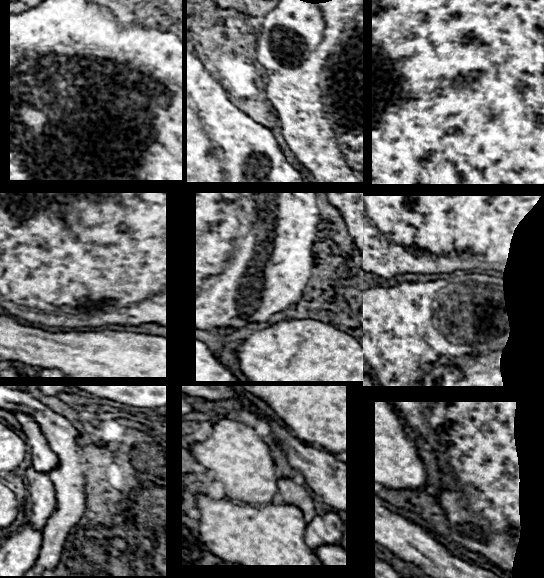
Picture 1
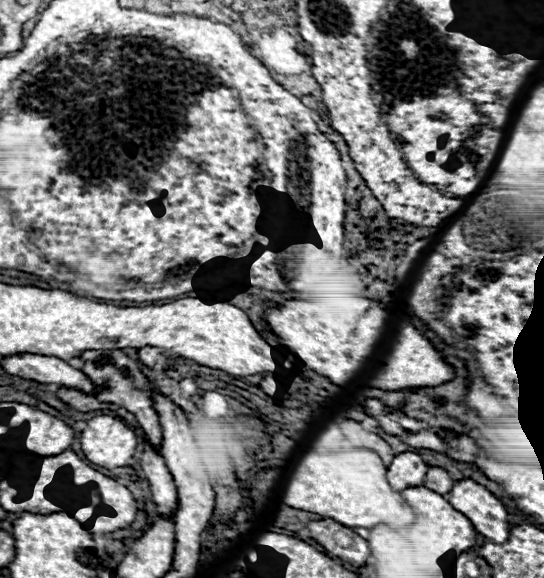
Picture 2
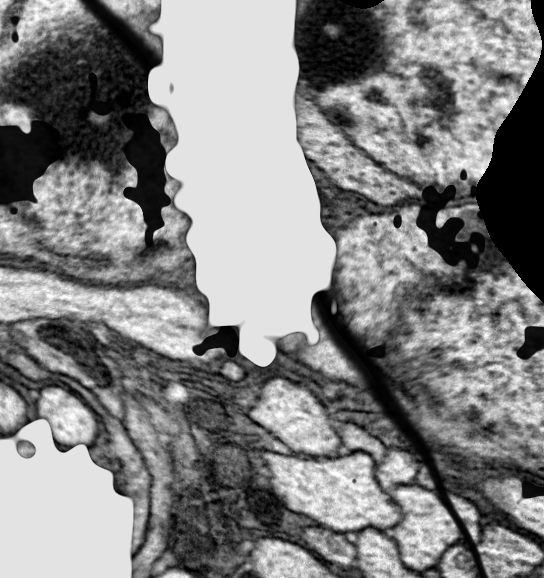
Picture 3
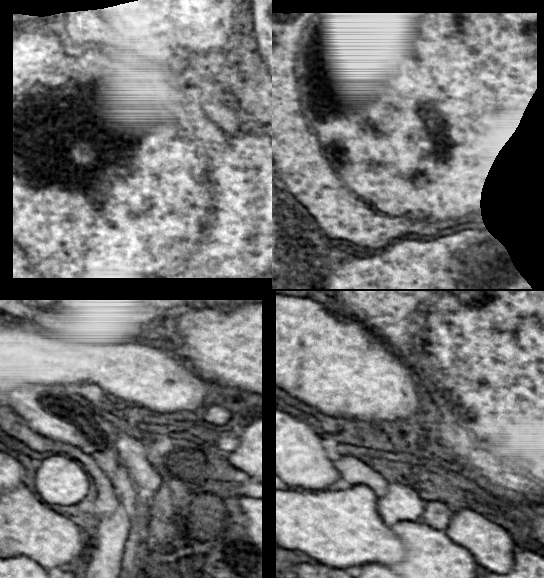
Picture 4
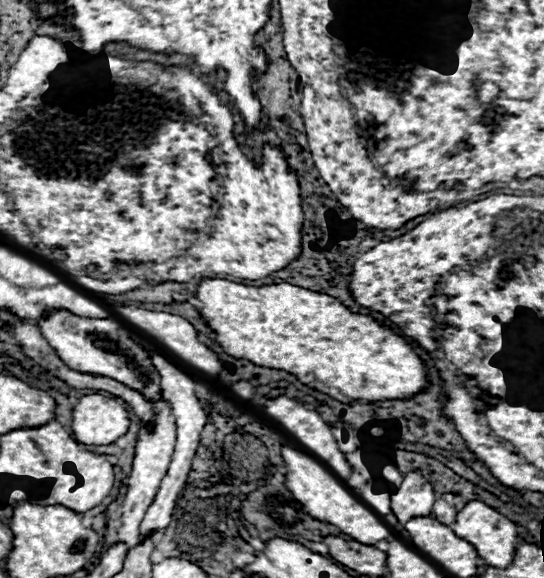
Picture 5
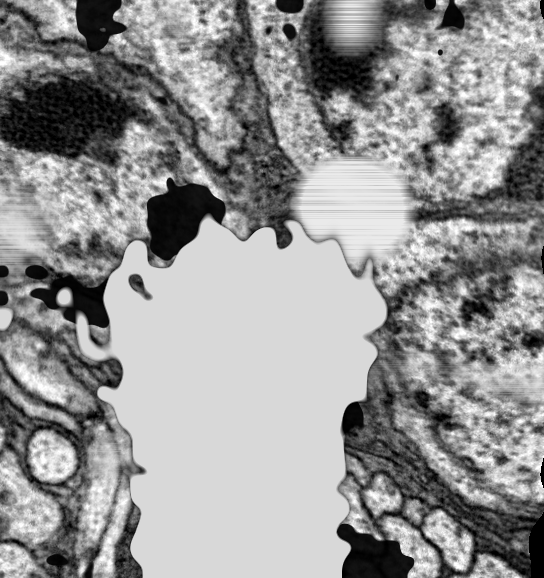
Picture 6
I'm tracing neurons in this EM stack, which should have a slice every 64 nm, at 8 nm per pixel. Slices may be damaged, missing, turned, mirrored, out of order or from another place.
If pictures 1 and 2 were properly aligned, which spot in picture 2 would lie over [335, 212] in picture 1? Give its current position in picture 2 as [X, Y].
[366, 179]

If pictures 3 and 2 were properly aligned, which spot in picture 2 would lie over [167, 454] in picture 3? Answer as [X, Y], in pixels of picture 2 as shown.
[199, 476]

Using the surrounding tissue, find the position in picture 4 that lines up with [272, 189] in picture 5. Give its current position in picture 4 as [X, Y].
[257, 184]

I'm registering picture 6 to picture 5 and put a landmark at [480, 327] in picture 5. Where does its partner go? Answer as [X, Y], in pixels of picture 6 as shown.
[444, 353]

